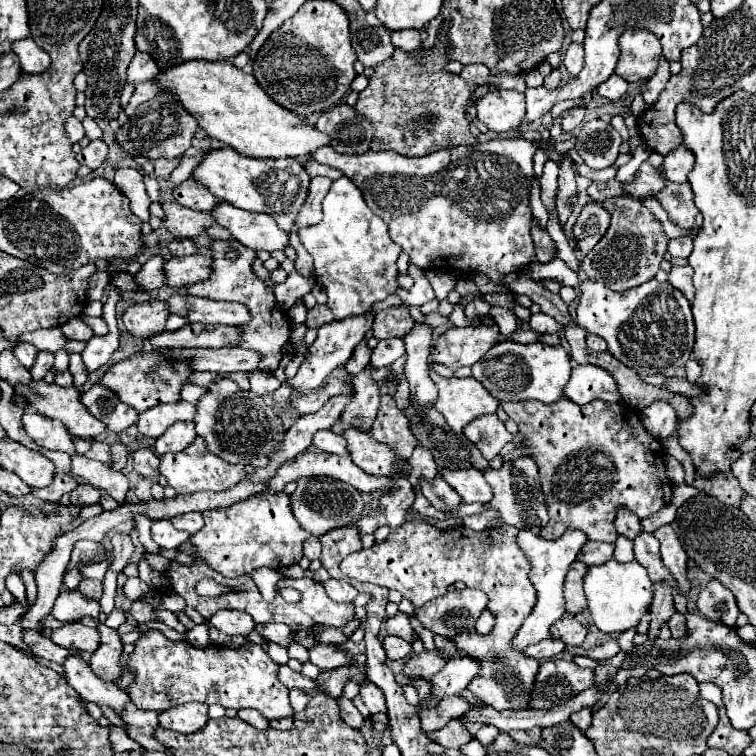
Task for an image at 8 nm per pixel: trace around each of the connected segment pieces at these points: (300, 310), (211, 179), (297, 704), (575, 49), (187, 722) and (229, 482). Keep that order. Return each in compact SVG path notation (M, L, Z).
M305 303L295 304L290 308L288 314L293 324L302 324L305 323L307 319L308 309Z
M222 147L204 155L204 161L192 173L200 179L214 197L254 213L268 213L274 217L280 229L284 229L284 217L292 223L304 199L308 197L310 175L296 159L252 159L232 151L232 147Z
M290 689L290 705L294 709L294 713L300 713L308 703L308 695L304 695L304 691L296 691L296 689Z
M572 43L564 55L564 65L572 77L576 77L576 73L582 69L582 55L584 55L584 49L582 45L576 45L576 43Z
M186 703L184 707L172 707L160 713L160 725L178 731L178 733L194 733L200 731L208 721L208 705L204 703Z
M196 437L192 445L188 445L184 451L178 453L166 453L160 457L160 473L168 479L168 485L176 489L176 493L192 493L192 491L224 491L228 487L234 487L244 479L246 471L242 463L228 463L220 459L218 455L212 455L206 449L204 439Z

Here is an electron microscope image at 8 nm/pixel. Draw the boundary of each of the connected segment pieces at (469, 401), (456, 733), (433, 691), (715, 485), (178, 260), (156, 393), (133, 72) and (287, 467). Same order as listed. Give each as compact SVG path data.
M430 371L430 379L438 387L438 401L436 409L444 415L446 423L452 427L452 431L460 433L464 425L474 421L480 415L496 413L500 401L492 397L482 383L476 379L456 379L456 377L440 377L438 373Z
M460 719L448 721L442 729L430 733L428 737L430 737L432 741L440 743L442 747L448 747L448 749L460 749L462 745L466 745L466 743L472 739L470 731L464 727L464 723L462 723Z
M462 657L462 659L452 659L444 665L442 671L438 671L428 683L430 683L430 695L420 699L416 705L416 715L420 715L422 709L436 707L444 697L458 693L464 689L472 677L478 675L480 665L474 659Z
M720 473L720 475L714 475L712 479L700 479L700 475L696 475L694 487L704 491L706 495L716 497L720 503L732 505L732 507L740 507L740 501L744 499L744 491L740 489L732 473Z
M188 255L188 257L172 257L164 263L164 285L168 287L184 287L198 281L208 279L212 257L208 255Z
M156 351L152 353L138 353L132 355L126 361L116 363L106 371L106 375L98 381L102 387L110 389L118 395L118 399L130 407L134 407L138 413L156 407L160 403L178 403L180 401L180 387L186 383L188 375L192 371L184 371L184 367L164 367L160 359L156 359Z
M136 51L134 59L130 61L128 67L128 83L138 85L138 83L146 83L150 81L154 75L158 75L158 65L154 61L154 57L150 53L144 51Z
M308 447L304 455L296 455L292 463L284 463L280 467L278 475L268 483L266 491L280 491L290 481L298 481L300 477L332 477L340 479L352 487L356 487L360 493L372 493L372 491L388 491L392 487L392 479L376 479L374 475L364 475L360 467L348 459L348 455L332 455L326 451L316 451L316 447Z

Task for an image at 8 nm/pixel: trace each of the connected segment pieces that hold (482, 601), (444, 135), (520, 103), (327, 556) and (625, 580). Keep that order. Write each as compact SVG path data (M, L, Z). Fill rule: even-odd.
M450 591L416 609L414 617L432 633L454 637L466 629L474 629L476 619L482 615L486 605L488 597L484 591Z
M450 23L442 24L440 35L434 49L404 53L394 51L392 57L388 57L384 63L374 67L374 75L370 77L370 85L360 93L356 111L360 115L368 117L372 125L376 127L376 139L372 141L372 151L390 149L404 157L424 157L428 153L458 147L458 145L476 145L478 139L470 133L470 121L466 119L464 107L470 101L472 93L476 91L476 83L464 81L460 75L452 75L444 71L444 65L448 62L446 57L446 33ZM416 53L424 55L424 63L416 63ZM432 113L436 117L436 129L426 133L410 133L404 129L404 125L416 121L420 115Z
M502 89L490 91L484 95L476 109L478 109L478 119L496 133L518 129L522 119L524 119L524 95L518 91L506 91L506 101L502 101Z
M350 525L350 527L340 527L340 529L334 529L334 531L330 531L330 533L326 533L326 535L322 535L322 537L320 537L320 541L322 541L322 555L320 555L320 561L322 561L322 567L324 567L324 569L326 569L328 573L330 573L330 577L338 580L344 579L348 582L349 580L353 580L353 579L347 579L347 577L343 575L342 571L340 571L340 563L342 563L342 559L344 559L346 555L350 555L350 553L356 553L356 551L360 551L360 549L362 549L362 543L360 543L360 533L356 531L356 527L352 527L352 525Z
M610 559L604 565L588 567L584 575L584 591L592 619L604 633L622 633L630 627L636 627L652 599L652 583L648 579L648 573L636 561L618 563L616 559Z

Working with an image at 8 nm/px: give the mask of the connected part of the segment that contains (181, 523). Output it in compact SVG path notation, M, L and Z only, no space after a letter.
M184 513L184 515L178 515L176 519L170 519L172 525L176 529L182 529L182 531L188 531L190 535L194 535L196 531L200 531L200 527L204 525L204 519L202 519L202 513Z

